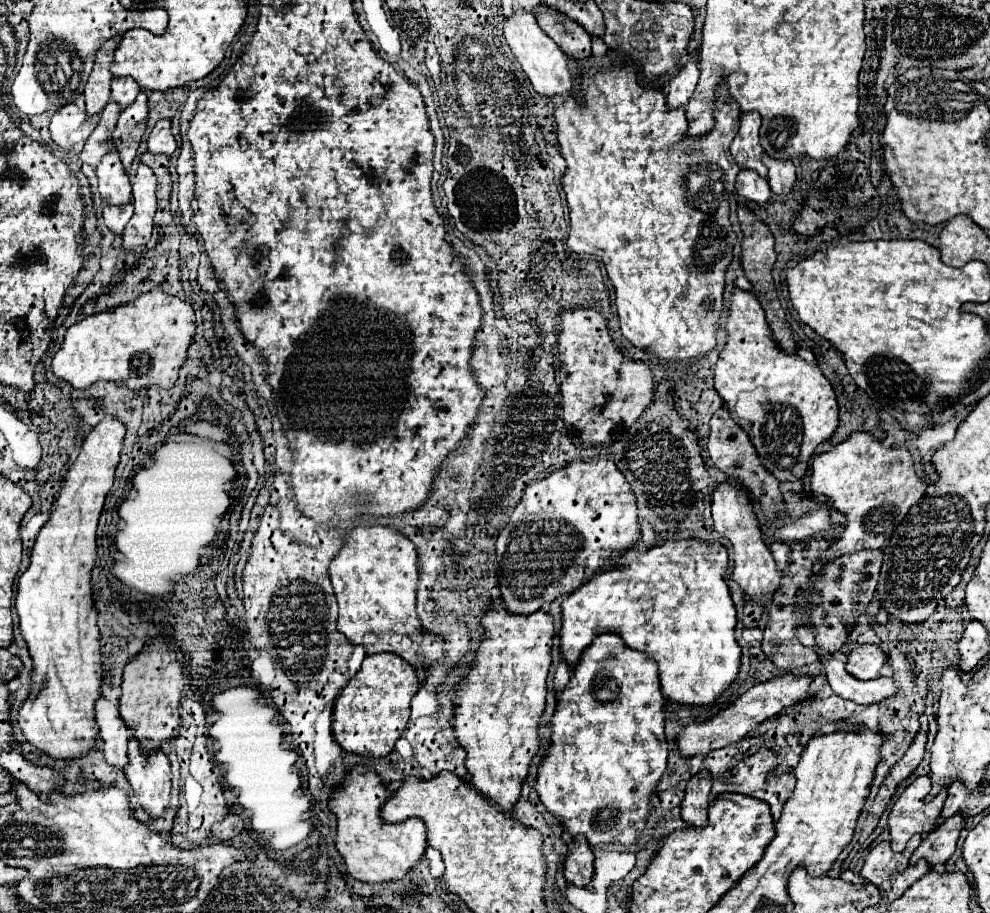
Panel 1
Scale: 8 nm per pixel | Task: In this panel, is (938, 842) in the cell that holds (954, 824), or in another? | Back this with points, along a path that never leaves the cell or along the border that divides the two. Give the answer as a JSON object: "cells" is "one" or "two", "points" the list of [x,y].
{"cells":"one","points":[[942,830]]}

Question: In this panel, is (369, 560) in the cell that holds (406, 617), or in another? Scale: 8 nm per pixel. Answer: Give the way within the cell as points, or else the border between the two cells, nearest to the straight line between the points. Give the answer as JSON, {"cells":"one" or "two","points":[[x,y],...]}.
{"cells":"one","points":[[361,574]]}

